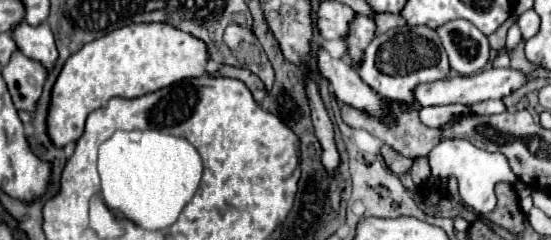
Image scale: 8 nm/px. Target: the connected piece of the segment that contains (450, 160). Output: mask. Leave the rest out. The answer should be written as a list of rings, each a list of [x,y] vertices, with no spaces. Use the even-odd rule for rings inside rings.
[[[459,138],[441,140],[431,150],[429,166],[431,166],[431,176],[437,176],[437,178],[455,176],[459,180],[459,196],[461,196],[461,200],[469,208],[473,208],[477,214],[489,214],[495,208],[497,196],[495,196],[493,188],[495,188],[497,182],[507,182],[507,184],[517,182],[517,176],[513,174],[507,158],[503,154],[475,148],[471,142],[459,140]]]

